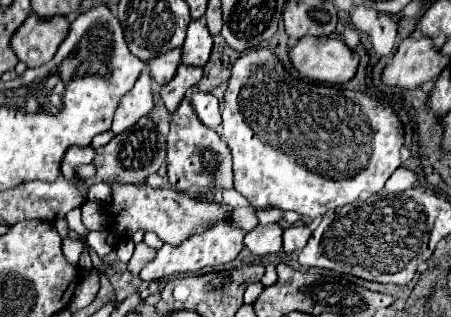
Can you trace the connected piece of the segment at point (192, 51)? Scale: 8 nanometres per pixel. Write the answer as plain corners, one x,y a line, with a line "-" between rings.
194,20
188,26
188,34
182,46
182,64
204,66
212,52
212,36
204,20

